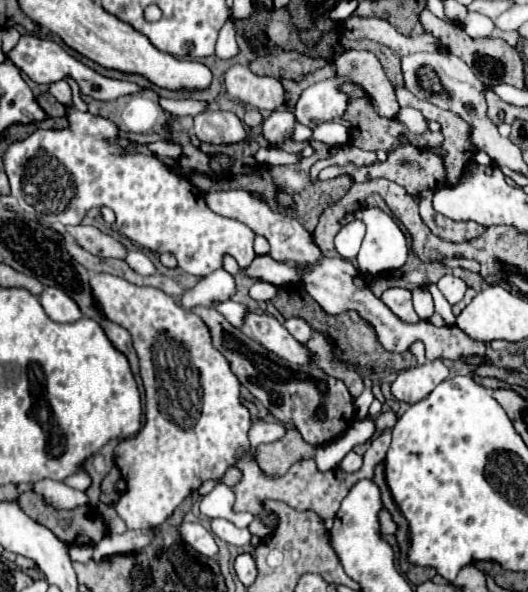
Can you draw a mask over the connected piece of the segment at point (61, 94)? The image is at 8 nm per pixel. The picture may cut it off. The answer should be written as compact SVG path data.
M60 81L60 83L52 83L50 85L50 93L64 105L68 105L72 99L70 99L70 85L66 81Z

